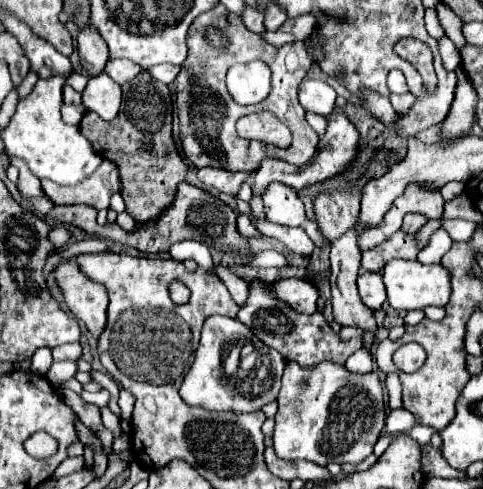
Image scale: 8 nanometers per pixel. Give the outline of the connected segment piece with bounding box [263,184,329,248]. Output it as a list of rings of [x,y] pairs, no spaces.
[[[271,184],[269,192],[263,196],[263,204],[265,204],[265,218],[269,222],[303,228],[311,236],[315,248],[325,248],[329,244],[329,240],[319,230],[317,222],[305,214],[303,202],[299,200],[293,188],[287,188],[283,184]]]

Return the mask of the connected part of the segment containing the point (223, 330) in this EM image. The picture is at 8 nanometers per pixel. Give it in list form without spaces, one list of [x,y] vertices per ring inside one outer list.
[[[211,316],[201,332],[201,342],[199,348],[195,352],[195,360],[189,368],[189,372],[183,378],[181,384],[181,398],[185,400],[185,404],[189,406],[201,406],[207,410],[233,410],[233,412],[253,412],[253,410],[261,410],[267,402],[273,402],[279,394],[279,382],[285,367],[285,360],[281,358],[281,354],[277,352],[269,352],[271,356],[271,392],[263,392],[263,396],[239,396],[239,392],[235,392],[235,388],[231,388],[231,384],[227,384],[227,378],[224,376],[223,370],[223,348],[225,344],[235,344],[239,340],[251,340],[249,335],[254,335],[250,328],[244,324],[239,324],[237,318],[227,318],[227,316]]]

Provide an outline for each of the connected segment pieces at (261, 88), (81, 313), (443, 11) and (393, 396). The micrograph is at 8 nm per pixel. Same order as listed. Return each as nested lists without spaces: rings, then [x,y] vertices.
[[[249,62],[235,66],[235,72],[227,74],[227,90],[231,98],[241,104],[257,104],[261,98],[269,96],[271,72],[263,62]]]
[[[75,262],[57,266],[57,284],[69,310],[87,324],[91,334],[99,336],[107,324],[107,288],[89,280]]]
[[[437,2],[435,10],[437,10],[439,24],[441,24],[441,28],[445,30],[445,36],[449,36],[449,38],[455,42],[457,48],[465,46],[465,42],[463,42],[463,38],[461,38],[463,34],[459,34],[461,22],[459,22],[459,18],[455,16],[455,12],[451,12],[451,8],[447,8],[447,4],[443,4],[443,2]]]
[[[387,374],[387,390],[389,390],[389,408],[391,410],[397,410],[397,408],[403,408],[403,402],[401,402],[401,384],[399,384],[399,378],[395,374]]]

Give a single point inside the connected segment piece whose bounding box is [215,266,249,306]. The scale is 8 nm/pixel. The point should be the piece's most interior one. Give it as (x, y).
(239, 289)

